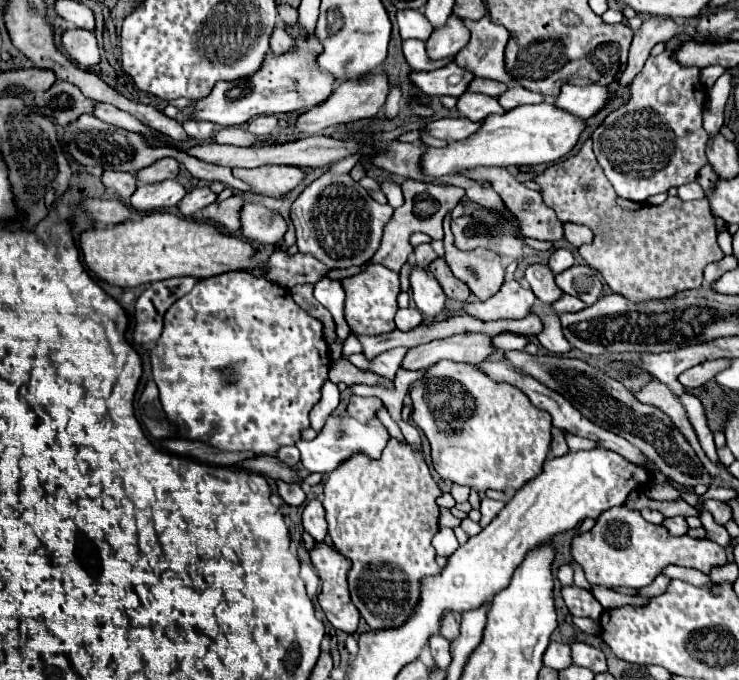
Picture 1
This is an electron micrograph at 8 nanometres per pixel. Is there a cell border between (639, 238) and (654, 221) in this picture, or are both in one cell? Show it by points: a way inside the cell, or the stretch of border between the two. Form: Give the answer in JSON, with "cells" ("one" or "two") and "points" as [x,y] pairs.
{"cells":"one","points":[[643,226]]}

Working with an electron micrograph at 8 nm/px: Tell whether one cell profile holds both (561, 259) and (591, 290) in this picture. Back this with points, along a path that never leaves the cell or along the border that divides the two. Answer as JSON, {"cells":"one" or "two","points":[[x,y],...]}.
{"cells":"two","points":[[555,274],[559,274],[563,271],[566,271],[567,269],[569,269],[569,267],[572,267],[574,264],[578,262]]}

